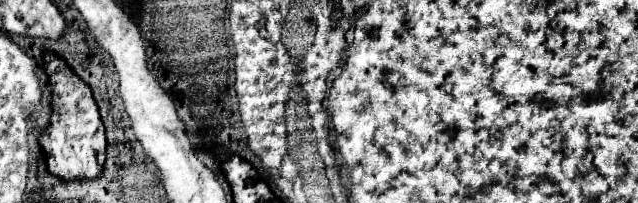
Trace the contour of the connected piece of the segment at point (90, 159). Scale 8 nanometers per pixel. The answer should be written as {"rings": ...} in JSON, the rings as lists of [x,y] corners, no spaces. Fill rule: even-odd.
{"rings":[[[45,55],[45,71],[49,75],[49,83],[53,89],[51,107],[55,107],[49,125],[43,129],[39,137],[47,169],[51,175],[63,181],[93,181],[103,175],[103,165],[107,159],[107,139],[91,89],[67,67],[65,61],[57,59],[55,55]]]}

